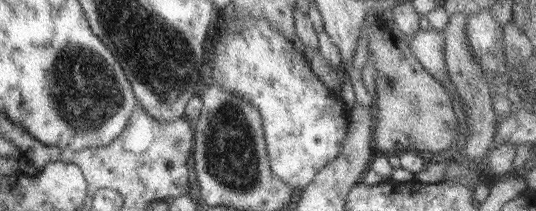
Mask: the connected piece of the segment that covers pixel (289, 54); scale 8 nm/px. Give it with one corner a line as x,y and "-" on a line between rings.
252,18
240,26
232,19
221,32
214,56
213,82
252,100
262,117
272,172
297,191
306,188
316,173
340,153
350,127
348,111
340,98
330,94
316,78
294,42
272,28
268,20

